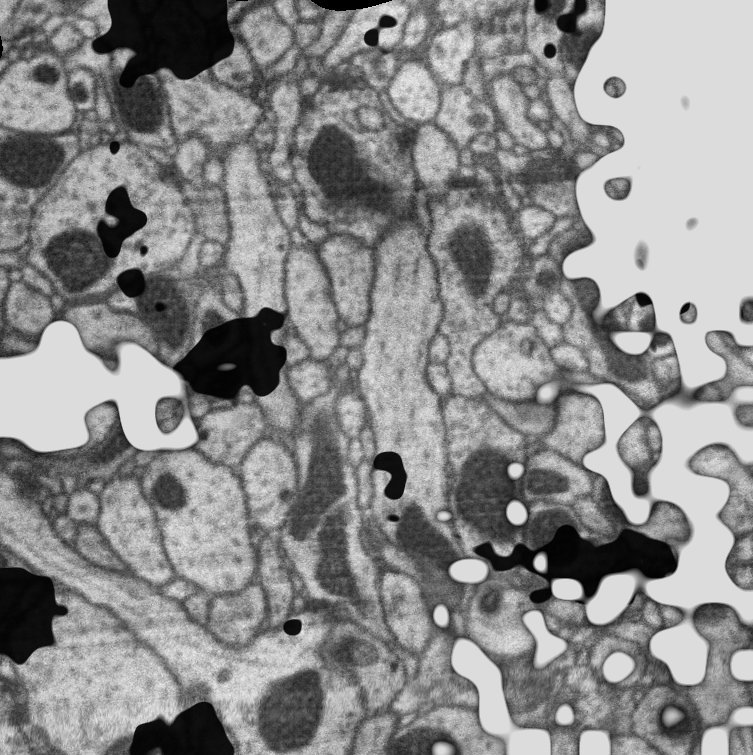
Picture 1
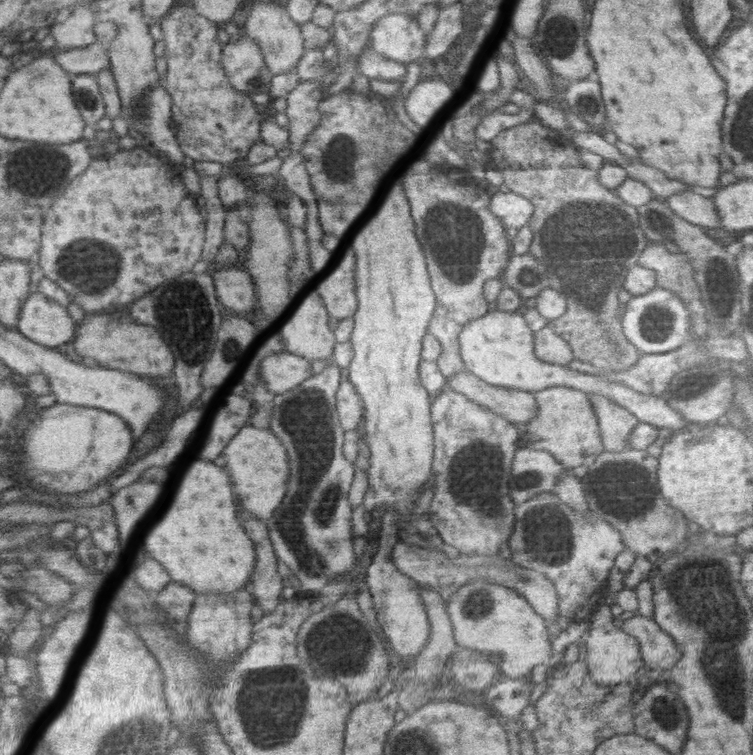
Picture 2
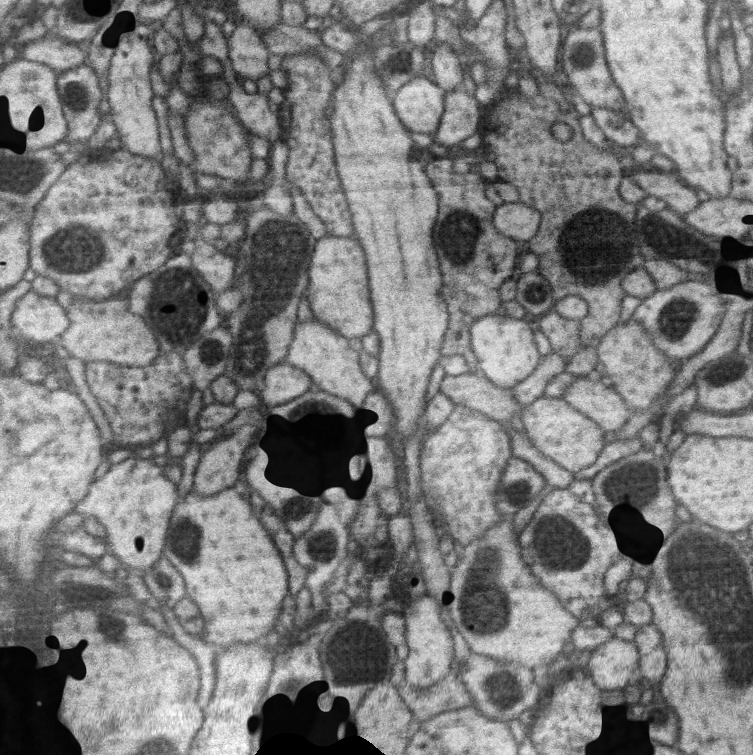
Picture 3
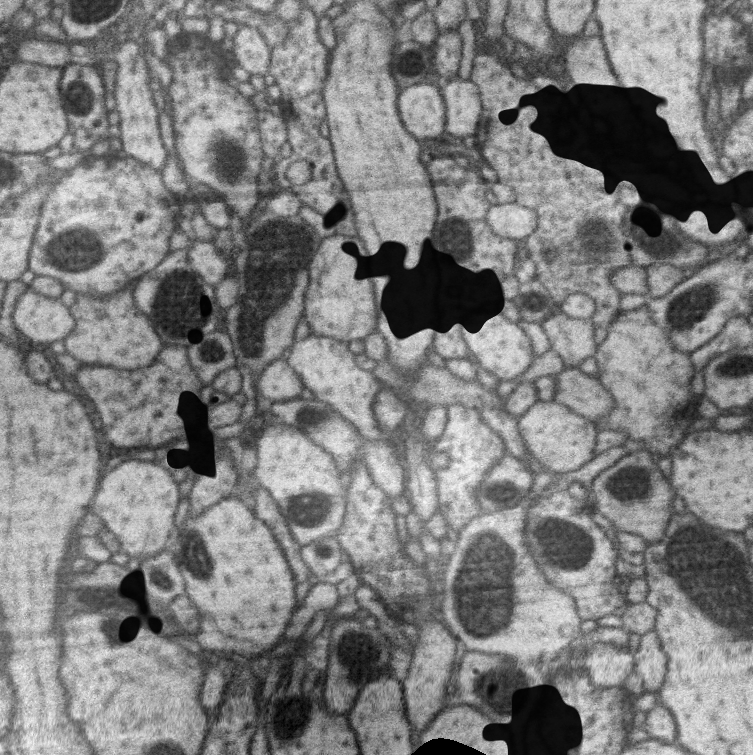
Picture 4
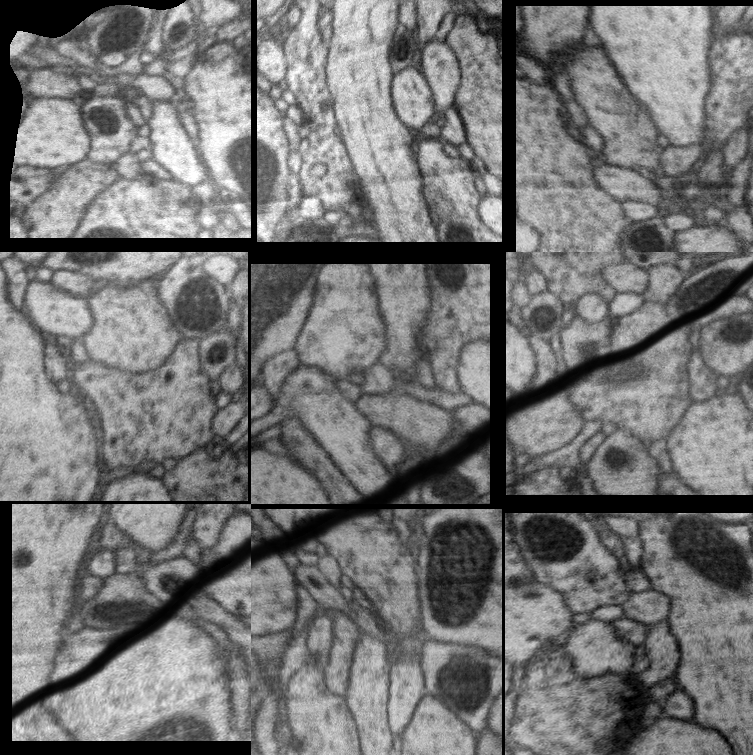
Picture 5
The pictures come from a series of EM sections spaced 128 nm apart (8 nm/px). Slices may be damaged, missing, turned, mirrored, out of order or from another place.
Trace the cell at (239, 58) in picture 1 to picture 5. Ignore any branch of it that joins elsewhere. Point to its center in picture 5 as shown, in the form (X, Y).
(271, 58)

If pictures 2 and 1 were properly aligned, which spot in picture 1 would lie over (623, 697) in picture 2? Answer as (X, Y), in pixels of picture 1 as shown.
(627, 699)

